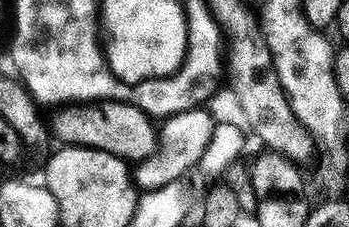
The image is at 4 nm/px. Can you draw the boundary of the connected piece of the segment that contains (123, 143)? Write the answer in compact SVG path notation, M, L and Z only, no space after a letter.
M99 102L97 105L70 105L65 108L66 116L60 118L52 131L62 138L63 144L71 147L91 147L104 153L112 153L125 159L131 165L137 165L158 149L159 128L136 105L127 102Z

